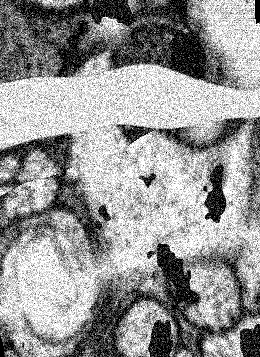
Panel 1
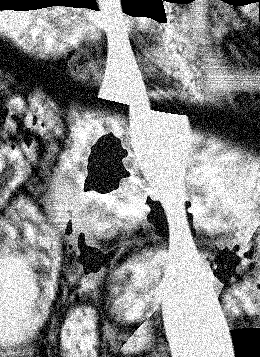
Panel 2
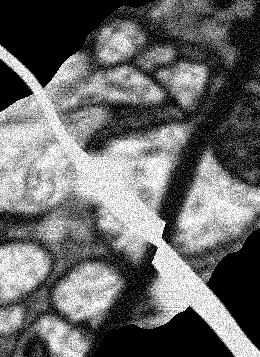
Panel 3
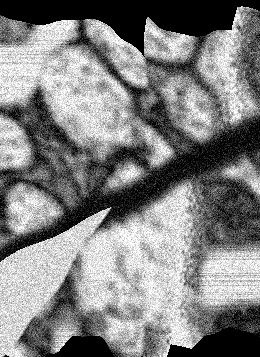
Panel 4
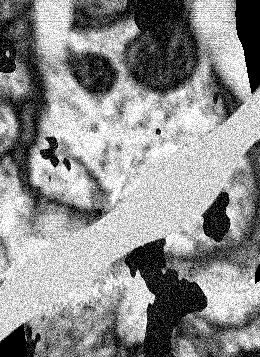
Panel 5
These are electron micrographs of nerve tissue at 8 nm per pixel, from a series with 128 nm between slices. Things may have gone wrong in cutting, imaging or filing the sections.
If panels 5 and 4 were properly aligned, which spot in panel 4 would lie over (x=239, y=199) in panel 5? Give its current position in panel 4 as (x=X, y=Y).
(x=116, y=337)

